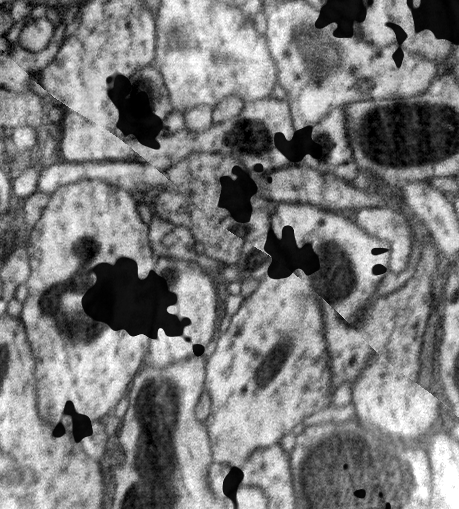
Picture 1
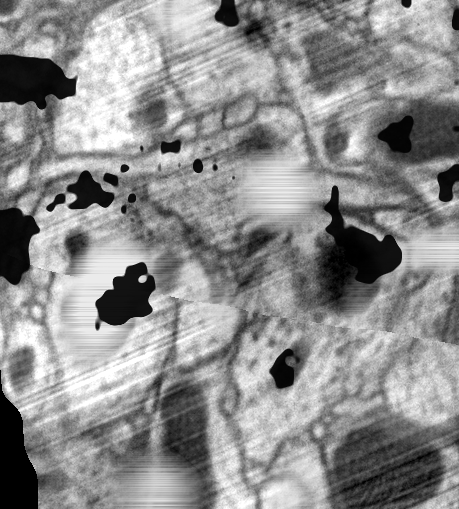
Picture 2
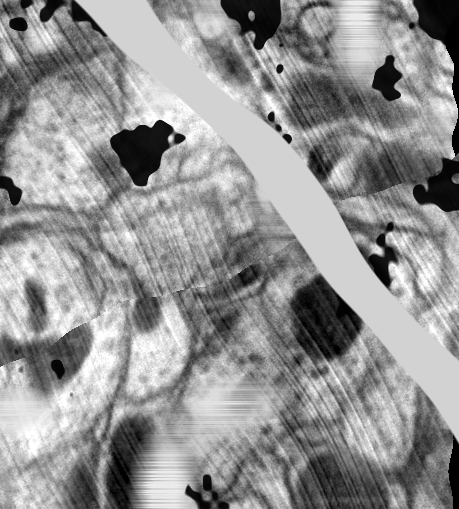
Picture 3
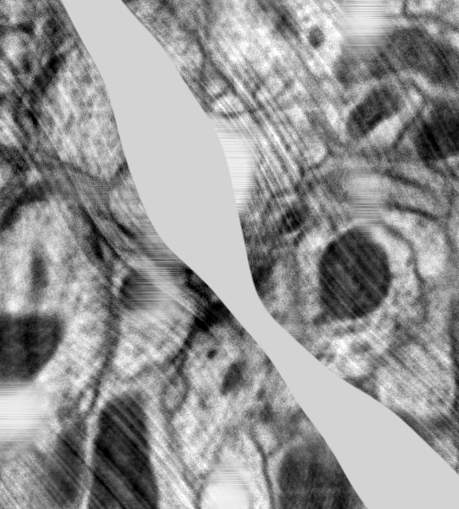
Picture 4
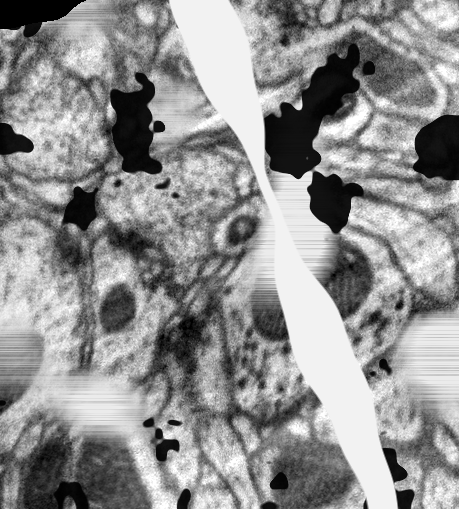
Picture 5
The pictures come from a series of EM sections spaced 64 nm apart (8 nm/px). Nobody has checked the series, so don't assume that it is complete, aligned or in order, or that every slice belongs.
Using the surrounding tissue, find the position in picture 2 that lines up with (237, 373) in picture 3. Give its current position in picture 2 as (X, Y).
(284, 343)

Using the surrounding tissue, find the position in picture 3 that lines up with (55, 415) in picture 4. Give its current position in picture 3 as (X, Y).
(72, 438)

